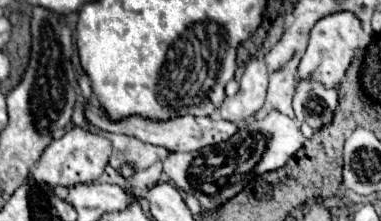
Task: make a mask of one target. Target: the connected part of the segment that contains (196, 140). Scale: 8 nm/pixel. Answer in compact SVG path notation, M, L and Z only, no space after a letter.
M101 106L85 108L85 116L87 116L87 120L93 126L97 126L101 130L135 136L135 138L139 138L143 142L149 142L149 144L155 144L155 146L163 146L163 148L173 150L173 152L193 152L193 150L201 150L205 146L215 146L219 142L225 142L227 138L231 138L239 130L239 126L233 124L233 122L227 122L227 120L221 120L221 118L215 120L215 118L197 118L197 116L179 116L179 118L167 120L167 122L153 122L153 120L141 118L141 116L129 116L125 120L111 122L105 116Z

